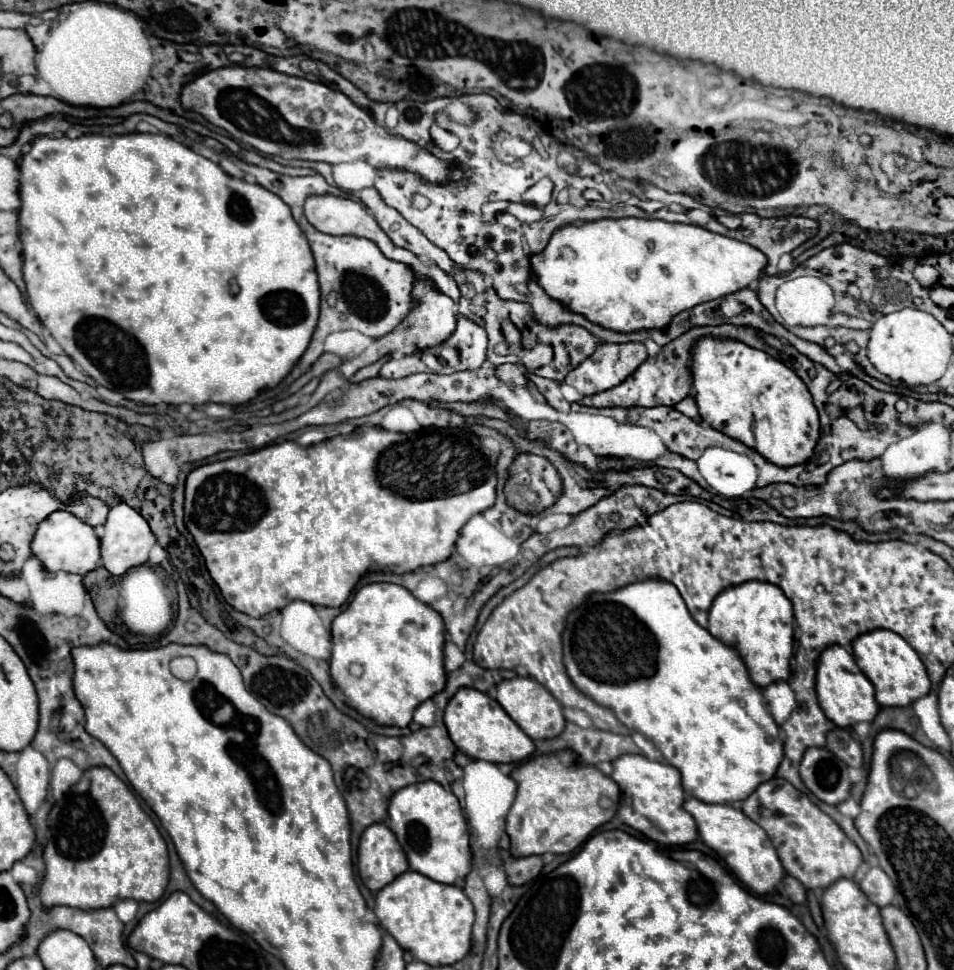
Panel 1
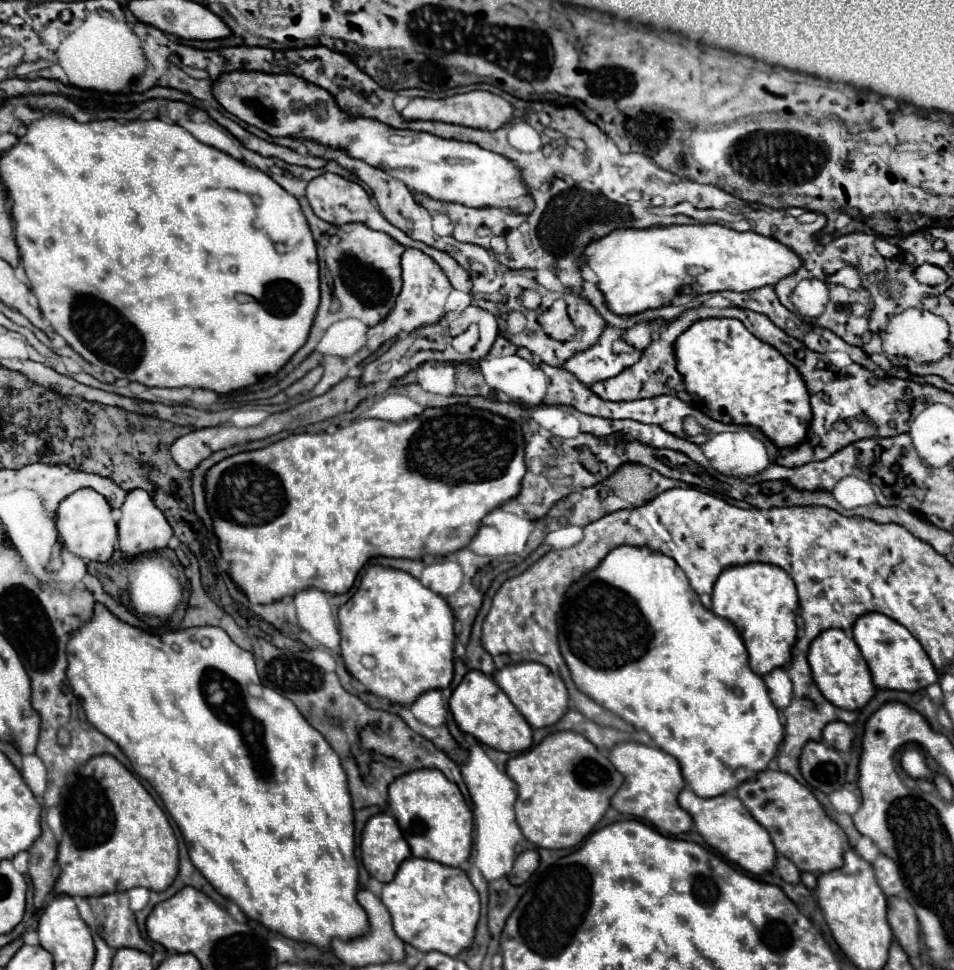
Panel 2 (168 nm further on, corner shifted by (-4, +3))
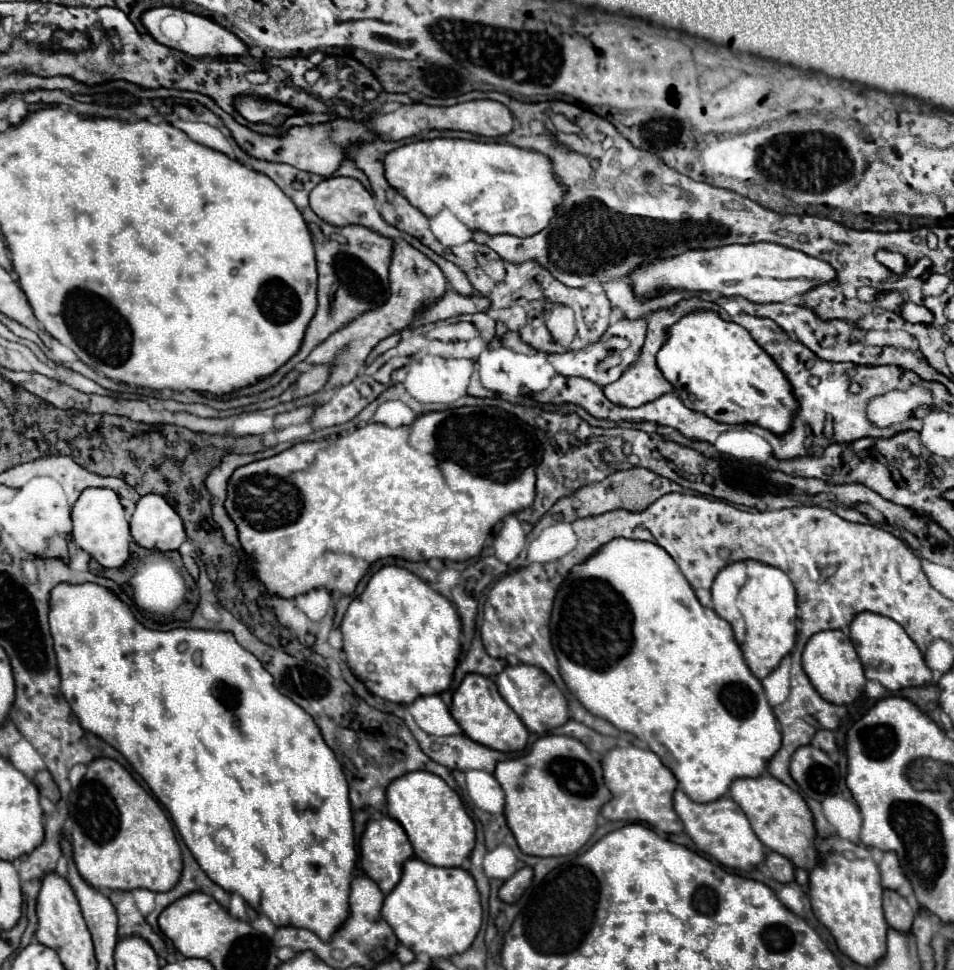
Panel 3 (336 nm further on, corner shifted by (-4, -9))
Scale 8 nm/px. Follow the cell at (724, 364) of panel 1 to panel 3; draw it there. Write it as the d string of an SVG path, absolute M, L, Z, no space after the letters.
M696 310L682 316L676 324L668 328L668 338L656 354L658 368L668 382L672 382L680 400L696 412L706 414L708 418L722 424L742 424L754 422L762 428L768 428L774 434L784 434L790 430L792 416L798 410L798 402L794 400L792 388L782 374L782 370L774 364L774 360L754 342L750 332L736 322L726 322L714 310Z

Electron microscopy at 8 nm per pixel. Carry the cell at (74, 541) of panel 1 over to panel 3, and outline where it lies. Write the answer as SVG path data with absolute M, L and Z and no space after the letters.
M86 488L72 508L72 540L96 558L104 568L120 568L130 556L130 526L118 494L110 488Z

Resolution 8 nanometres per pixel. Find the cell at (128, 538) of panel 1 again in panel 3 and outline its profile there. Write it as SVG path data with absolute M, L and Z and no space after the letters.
M146 494L138 500L136 504L136 512L130 518L130 532L132 538L148 548L148 550L160 550L160 552L170 552L170 550L178 550L180 544L186 540L186 528L182 518L178 516L178 512L168 504L168 500L160 494Z

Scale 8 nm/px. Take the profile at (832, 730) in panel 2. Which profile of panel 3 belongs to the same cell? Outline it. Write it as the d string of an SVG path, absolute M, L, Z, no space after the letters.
M818 730L812 738L812 746L824 750L824 752L834 752L836 750L836 740L832 730Z

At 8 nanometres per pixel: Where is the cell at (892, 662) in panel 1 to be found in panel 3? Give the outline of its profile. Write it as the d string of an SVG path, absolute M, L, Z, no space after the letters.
M874 612L856 614L850 624L850 640L858 652L858 658L864 664L864 672L868 680L878 680L892 692L908 686L930 684L932 672L926 666L922 652L906 634L906 630L892 618Z

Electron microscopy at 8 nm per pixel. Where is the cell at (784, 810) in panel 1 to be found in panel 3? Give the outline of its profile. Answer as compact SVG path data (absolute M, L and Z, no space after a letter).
M758 776L758 778L734 780L734 784L730 784L730 796L744 810L752 830L756 832L756 836L766 848L776 850L778 854L790 858L794 866L800 866L806 870L814 868L816 864L814 820L804 798L796 790L786 788L786 784L782 784L780 780L774 780L774 776Z

